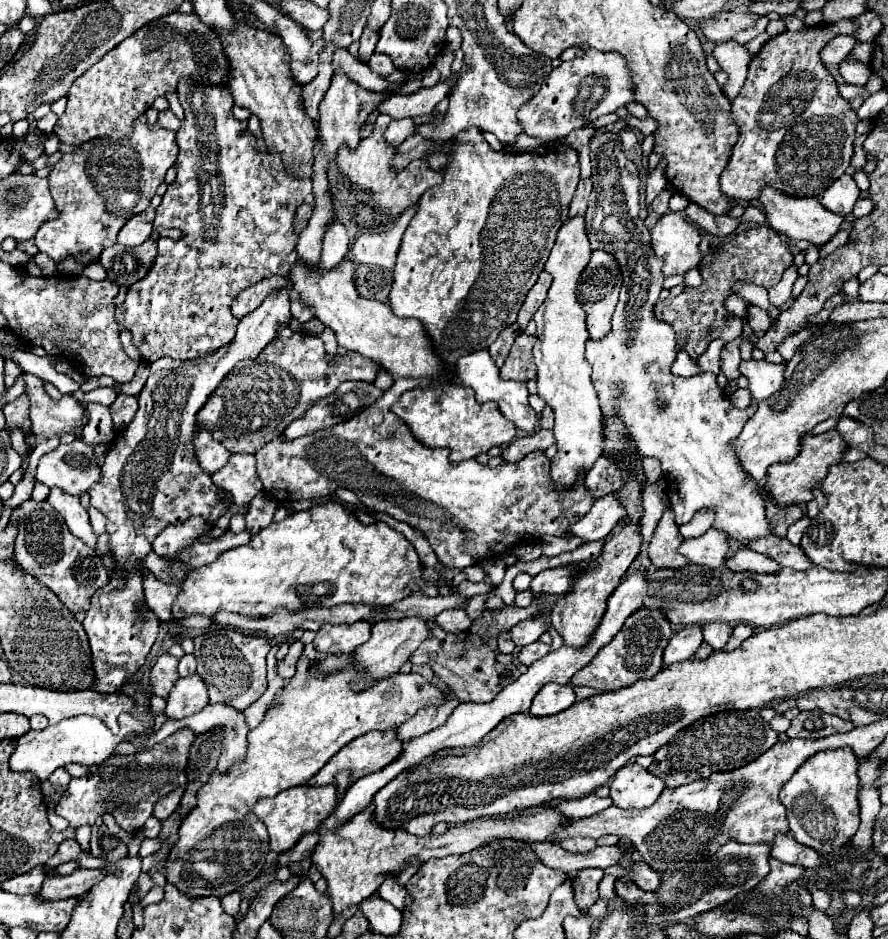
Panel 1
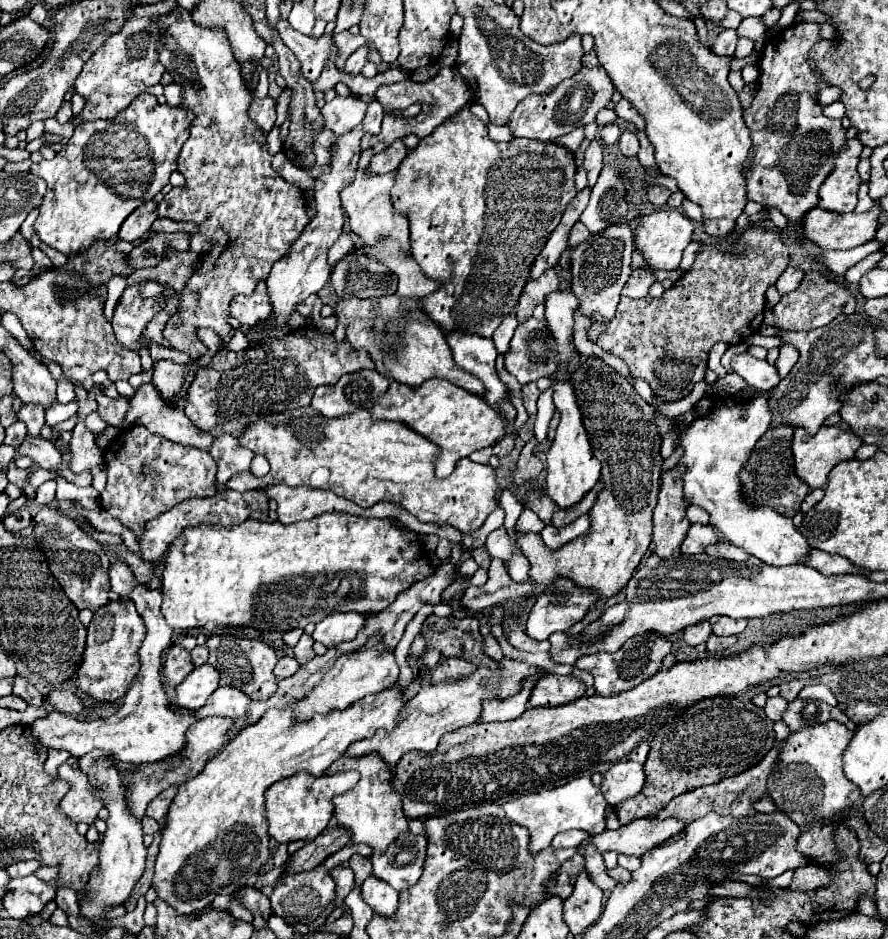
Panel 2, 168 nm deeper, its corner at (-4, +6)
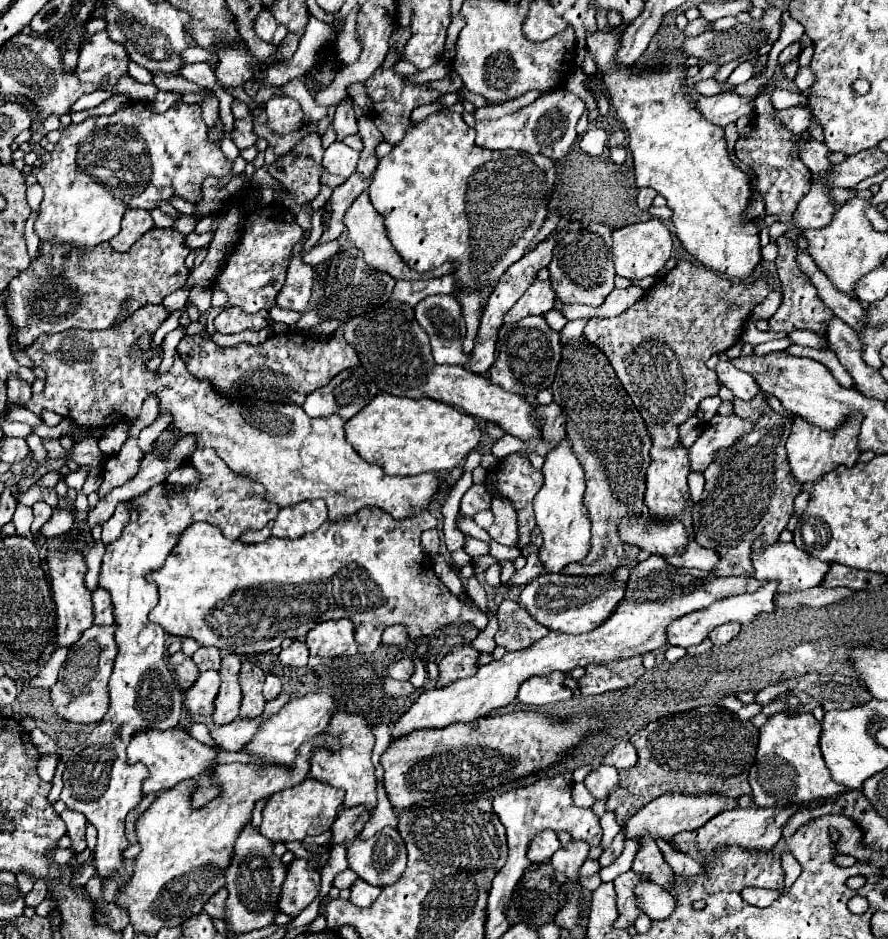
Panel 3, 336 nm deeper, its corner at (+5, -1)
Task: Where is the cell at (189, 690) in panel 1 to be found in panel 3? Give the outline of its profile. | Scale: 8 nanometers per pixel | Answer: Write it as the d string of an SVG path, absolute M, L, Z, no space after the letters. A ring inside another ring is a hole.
M201 673L195 685L185 693L185 705L191 713L211 715L215 711L215 695L219 693L219 673Z

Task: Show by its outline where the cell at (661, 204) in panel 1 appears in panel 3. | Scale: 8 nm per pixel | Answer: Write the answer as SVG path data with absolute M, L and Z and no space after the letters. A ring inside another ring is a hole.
M641 189L641 191L639 191L639 195L637 195L637 205L639 205L639 209L647 211L647 209L651 207L651 203L653 203L655 195L657 195L657 193L655 193L653 189Z

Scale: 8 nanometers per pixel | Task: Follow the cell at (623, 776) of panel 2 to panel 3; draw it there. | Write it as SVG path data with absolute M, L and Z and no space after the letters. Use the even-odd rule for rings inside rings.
M599 765L583 781L583 785L589 789L589 793L595 795L595 799L609 797L611 789L615 789L617 783L619 783L617 769L615 767L609 767L609 765Z

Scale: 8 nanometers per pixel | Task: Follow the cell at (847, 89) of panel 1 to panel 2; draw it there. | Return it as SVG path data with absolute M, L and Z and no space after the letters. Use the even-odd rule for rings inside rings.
M826 84L826 86L822 86L820 88L820 92L818 92L818 102L820 104L832 104L832 102L836 102L836 100L840 100L840 88L836 88L836 86L830 86L830 84Z

